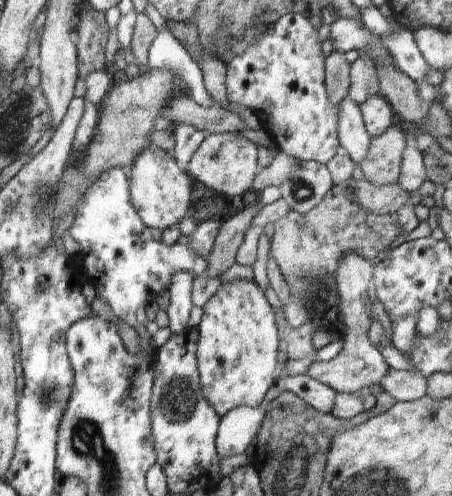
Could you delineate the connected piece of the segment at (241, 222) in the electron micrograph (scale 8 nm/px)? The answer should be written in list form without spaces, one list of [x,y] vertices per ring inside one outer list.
[[[260,200],[256,206],[246,208],[232,216],[230,220],[221,223],[216,236],[212,251],[207,259],[206,275],[209,278],[218,278],[236,263],[235,257],[238,249],[255,215],[259,213],[264,205]]]

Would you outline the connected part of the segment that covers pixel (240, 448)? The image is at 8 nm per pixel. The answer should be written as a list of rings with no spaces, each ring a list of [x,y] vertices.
[[[243,405],[222,417],[215,439],[219,459],[242,455],[256,437],[264,416],[264,408]]]

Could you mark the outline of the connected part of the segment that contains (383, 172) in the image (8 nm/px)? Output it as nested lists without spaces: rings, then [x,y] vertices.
[[[393,125],[379,137],[372,137],[366,158],[358,164],[364,179],[373,185],[397,184],[401,158],[408,143],[403,129]]]

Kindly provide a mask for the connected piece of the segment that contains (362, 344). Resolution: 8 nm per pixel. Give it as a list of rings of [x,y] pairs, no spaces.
[[[345,253],[339,261],[339,266],[333,277],[333,288],[340,295],[344,324],[348,331],[344,337],[344,348],[336,358],[329,362],[314,361],[309,364],[310,369],[305,374],[313,380],[323,383],[338,393],[349,393],[357,395],[359,391],[368,386],[379,384],[382,378],[388,373],[388,364],[384,361],[382,354],[376,346],[370,342],[368,337],[371,318],[369,316],[370,294],[368,284],[373,278],[374,263],[369,259],[360,257],[360,254]]]

